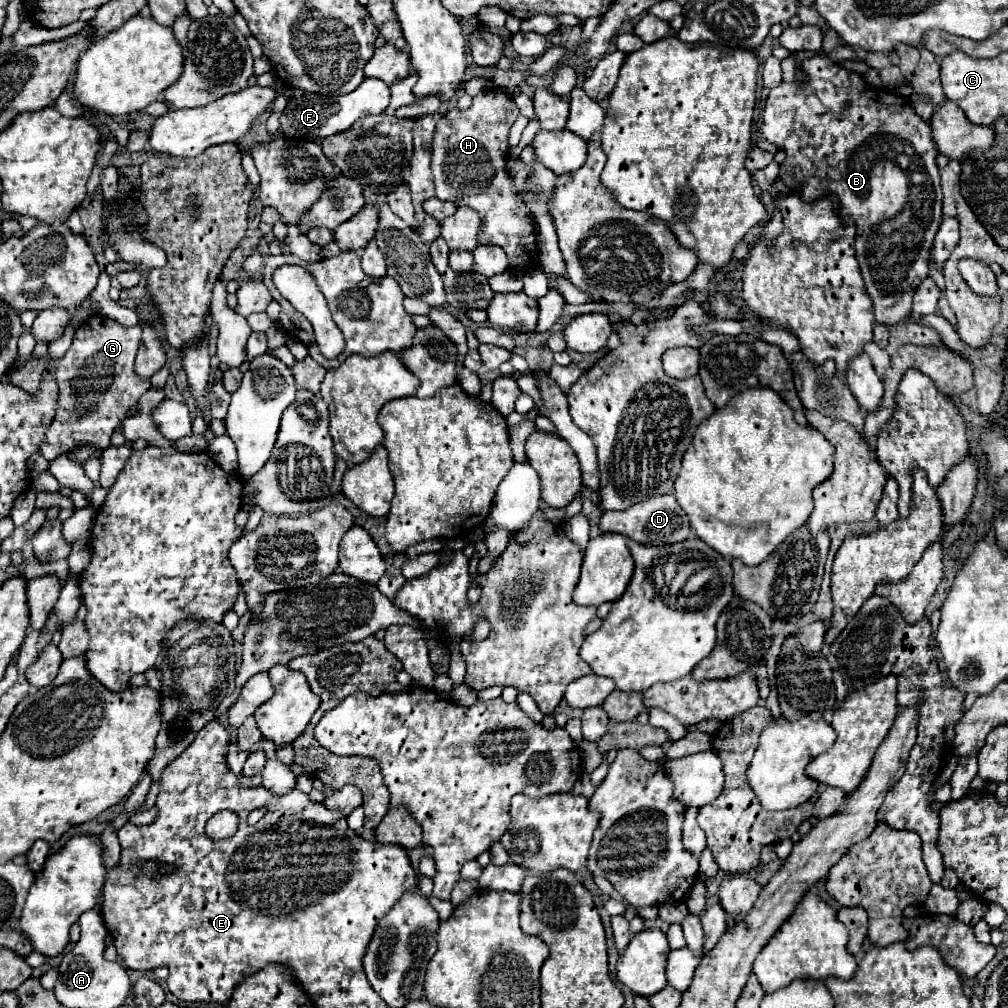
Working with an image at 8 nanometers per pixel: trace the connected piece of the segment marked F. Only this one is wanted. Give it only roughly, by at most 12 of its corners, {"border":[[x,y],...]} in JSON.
{"border":[[366,78],[346,96],[288,98],[288,140],[322,140],[382,114],[390,88]]}

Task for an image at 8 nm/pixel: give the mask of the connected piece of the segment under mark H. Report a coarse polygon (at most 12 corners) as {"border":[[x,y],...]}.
{"border":[[500,88],[434,132],[440,200],[480,214],[510,268],[538,256],[506,168],[516,102]]}

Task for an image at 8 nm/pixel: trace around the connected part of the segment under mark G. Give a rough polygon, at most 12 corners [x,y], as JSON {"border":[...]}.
{"border":[[96,314],[54,362],[56,418],[40,454],[108,448],[152,386],[140,326]]}

